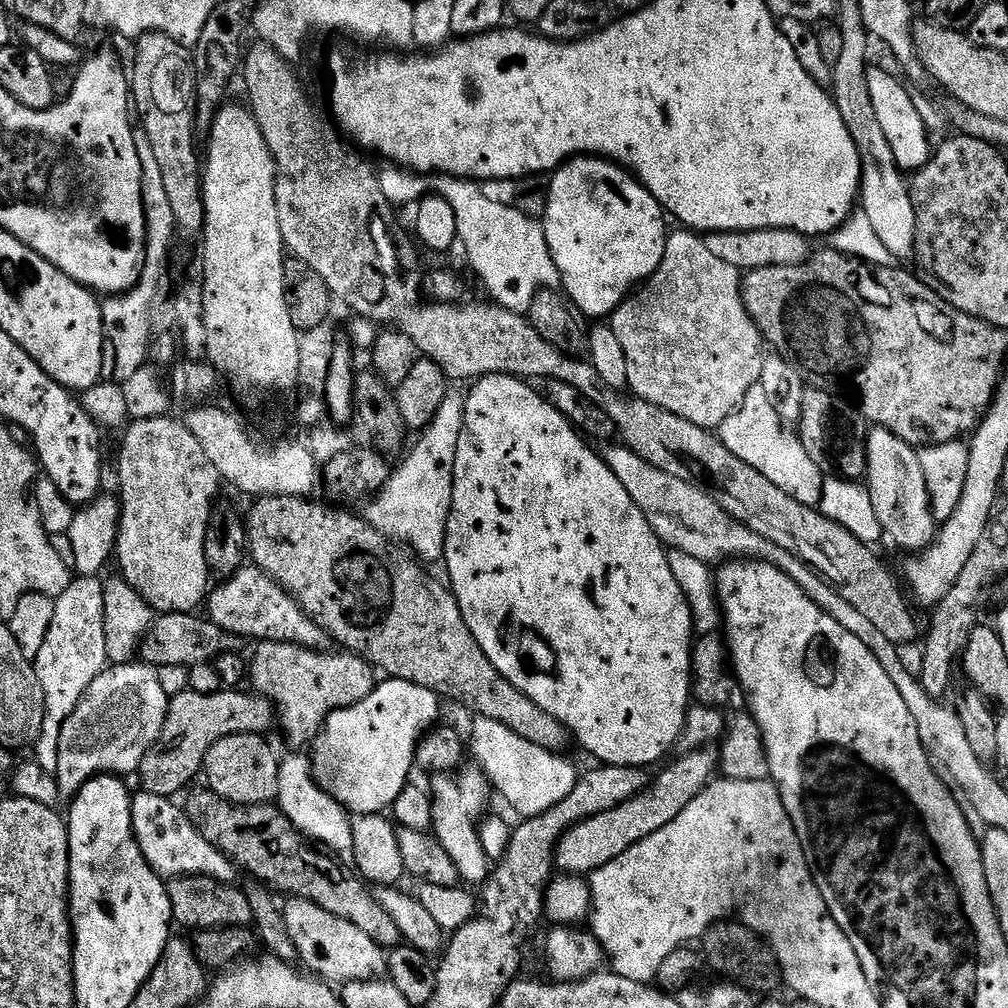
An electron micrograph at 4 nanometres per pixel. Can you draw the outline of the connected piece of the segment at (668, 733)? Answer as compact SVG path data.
M482 376L467 389L464 401L464 429L458 438L452 479L452 509L444 532L444 564L448 567L447 583L456 596L470 626L470 634L482 646L486 658L494 662L502 674L534 706L542 706L546 714L554 714L567 726L571 739L576 740L593 756L593 761L614 766L648 768L659 765L664 755L679 741L686 714L692 700L692 645L694 633L691 607L686 594L678 586L670 570L665 544L654 534L646 514L634 506L634 498L626 494L622 482L614 478L603 455L588 448L589 441L567 420L552 401L540 396L519 376Z

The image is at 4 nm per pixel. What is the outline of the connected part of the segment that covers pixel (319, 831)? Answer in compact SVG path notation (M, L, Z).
M304 754L284 756L280 762L278 774L278 794L275 803L284 817L303 832L309 840L319 842L323 847L336 854L348 854L352 851L353 817L333 796L320 789L312 776L312 766L309 757Z

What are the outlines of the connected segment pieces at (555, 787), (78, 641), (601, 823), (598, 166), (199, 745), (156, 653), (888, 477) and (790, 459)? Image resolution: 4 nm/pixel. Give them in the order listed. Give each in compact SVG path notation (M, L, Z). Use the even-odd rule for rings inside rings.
M476 716L472 724L472 740L470 736L470 756L481 772L488 777L489 784L514 811L517 817L537 816L550 806L562 802L566 794L574 790L578 779L578 771L563 755L542 750L542 746L534 746L534 742L526 742L526 738L518 738L510 726L502 726L502 722L494 722L494 718Z
M77 575L70 582L70 586L66 586L66 590L62 590L62 594L55 597L54 618L51 619L42 650L39 651L34 661L38 682L42 682L42 694L46 698L42 734L37 738L34 745L34 751L36 751L34 760L35 763L43 764L49 770L55 769L58 762L60 727L66 722L66 718L70 718L70 714L74 714L74 710L78 706L82 694L86 694L90 682L94 682L94 678L98 678L103 674L104 669L109 667L108 655L106 654L106 631L103 626L104 583L103 579L94 576Z
M716 746L694 748L680 755L684 756L678 757L670 768L661 767L657 776L655 773L642 794L622 802L622 806L614 806L614 810L606 810L606 814L594 814L594 818L586 818L569 828L556 844L555 867L564 874L587 877L614 858L626 854L630 846L662 830L662 826L670 826L670 822L674 822L674 818L694 802L696 795L712 783L720 767L720 749Z
M598 156L575 157L551 173L550 198L542 223L546 246L550 246L552 261L560 275L563 295L581 317L600 316L596 318L611 317L633 289L656 273L662 254L666 254L670 231L664 209L639 180L628 169Z
M189 690L171 697L162 734L158 734L154 746L150 746L140 763L139 787L150 794L179 797L179 792L183 793L193 783L191 780L201 775L204 759L214 742L243 732L268 734L277 723L276 710L264 696L252 696L247 696L244 690L221 690L218 694L198 694Z
M165 612L155 617L151 628L139 641L138 656L143 663L150 664L155 669L162 666L182 666L189 669L199 664L211 664L227 652L240 652L245 644L244 637L222 630L222 626L203 615Z
M875 426L869 427L868 430L868 445L866 446L866 456L868 458L868 470L866 473L866 487L870 494L870 502L874 502L874 514L878 518L881 529L885 533L888 532L901 544L904 548L916 548L912 550L923 550L928 547L936 538L938 531L938 521L935 516L932 515L932 499L928 493L928 487L926 486L926 474L922 474L922 462L920 461L920 454L917 449L913 448L912 445L902 442L902 438L898 438L898 434L890 434L890 430L885 428L878 428Z
M758 383L746 394L746 398L740 403L740 408L726 418L718 429L720 441L735 454L742 458L746 466L754 466L758 474L766 474L778 490L786 490L798 502L803 504L819 505L826 479L820 467L806 454L797 435L792 433L778 418L778 410L770 406L770 398L766 398L766 390Z

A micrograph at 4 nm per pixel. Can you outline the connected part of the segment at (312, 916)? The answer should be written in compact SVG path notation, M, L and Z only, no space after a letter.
M297 896L285 899L282 911L286 930L294 942L294 950L298 950L300 955L299 963L311 975L333 985L343 986L359 980L378 980L387 973L388 957L385 949L379 948L374 938L358 930L358 926Z

